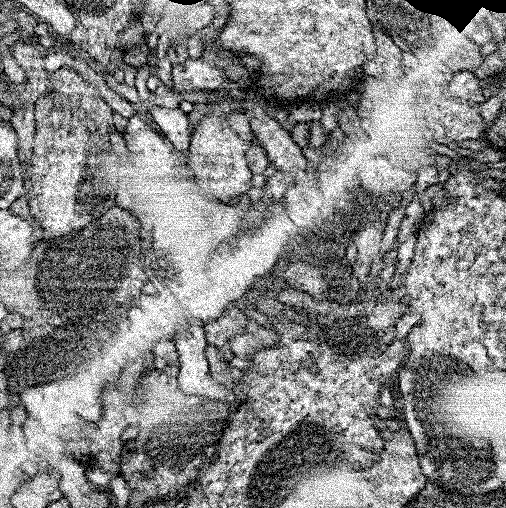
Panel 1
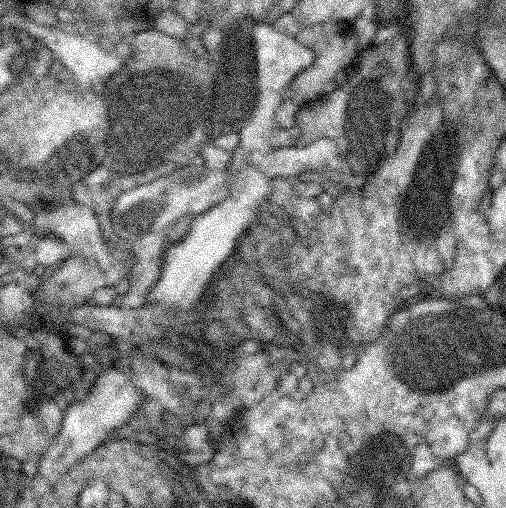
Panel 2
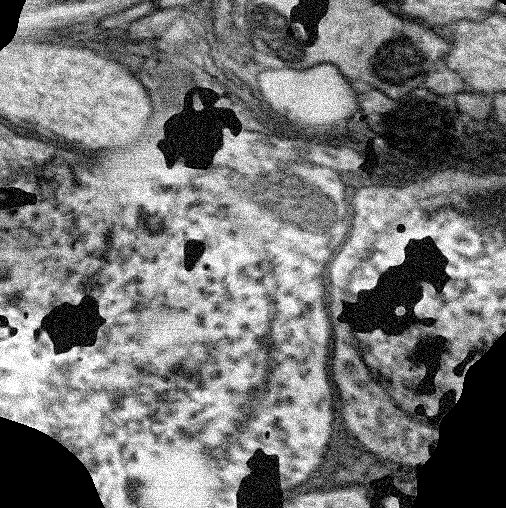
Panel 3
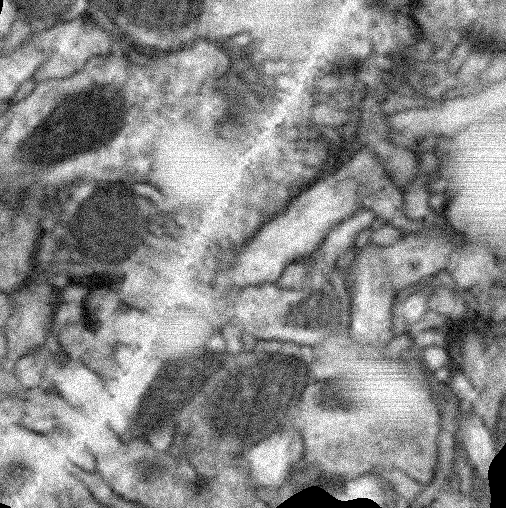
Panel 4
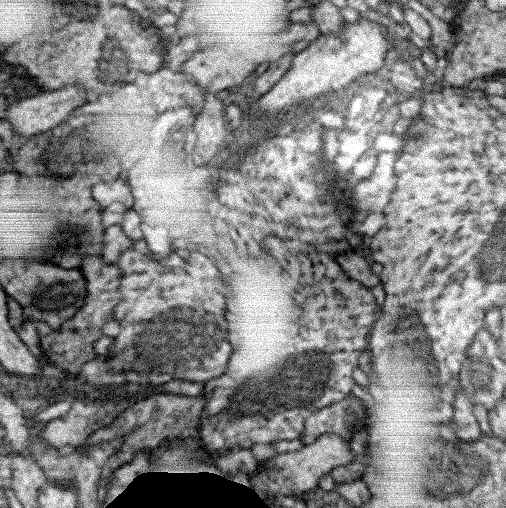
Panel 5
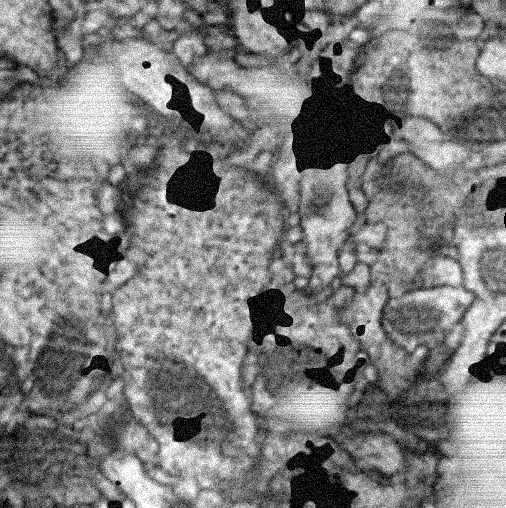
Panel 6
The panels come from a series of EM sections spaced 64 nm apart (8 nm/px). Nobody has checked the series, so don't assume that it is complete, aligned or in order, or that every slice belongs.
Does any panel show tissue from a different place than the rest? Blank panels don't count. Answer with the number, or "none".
3

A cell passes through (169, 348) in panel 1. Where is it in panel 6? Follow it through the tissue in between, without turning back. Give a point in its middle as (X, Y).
(346, 255)

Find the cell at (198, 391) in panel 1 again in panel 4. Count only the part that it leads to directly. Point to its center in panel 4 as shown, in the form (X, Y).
(308, 316)

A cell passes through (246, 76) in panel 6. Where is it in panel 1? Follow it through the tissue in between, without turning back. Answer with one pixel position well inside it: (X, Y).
(148, 152)

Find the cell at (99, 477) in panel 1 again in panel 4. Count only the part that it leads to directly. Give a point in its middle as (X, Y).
(74, 294)

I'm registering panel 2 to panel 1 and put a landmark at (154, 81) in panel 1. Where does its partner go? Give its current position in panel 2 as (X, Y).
(10, 254)

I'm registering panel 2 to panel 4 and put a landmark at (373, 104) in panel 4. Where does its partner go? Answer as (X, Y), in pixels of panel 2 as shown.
(168, 405)

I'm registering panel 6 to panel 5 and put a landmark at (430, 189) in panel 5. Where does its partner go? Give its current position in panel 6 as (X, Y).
(68, 199)

